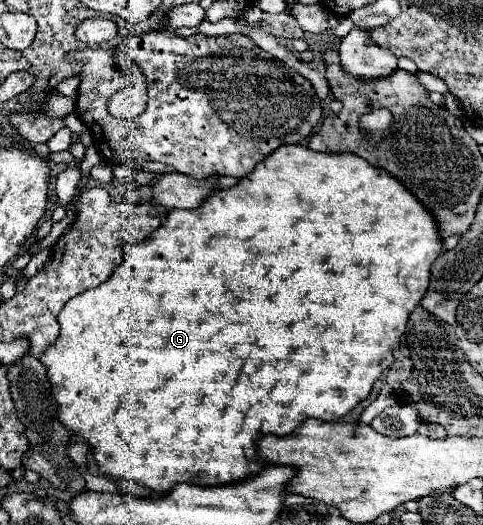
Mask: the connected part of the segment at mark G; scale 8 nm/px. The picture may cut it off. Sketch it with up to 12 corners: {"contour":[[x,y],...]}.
{"contour":[[285,144],[59,312],[59,420],[155,492],[393,364],[443,254]]}

